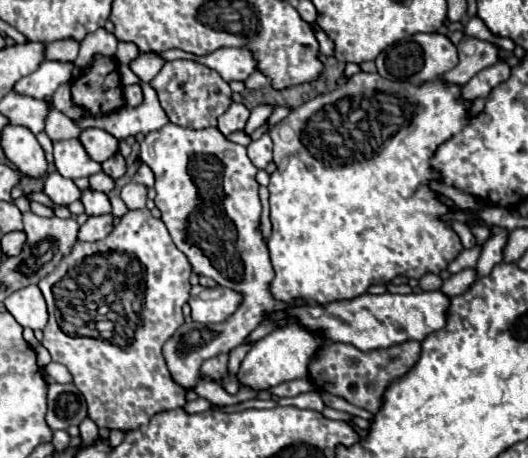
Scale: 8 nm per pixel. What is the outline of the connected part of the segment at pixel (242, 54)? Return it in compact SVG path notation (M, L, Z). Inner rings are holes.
M222 47L210 55L190 55L182 49L170 49L170 51L164 51L160 53L166 61L174 61L174 59L192 59L192 61L198 61L214 71L220 73L220 77L224 81L246 81L248 75L252 75L256 71L256 61L252 57L250 51L246 49L236 49L236 47Z

